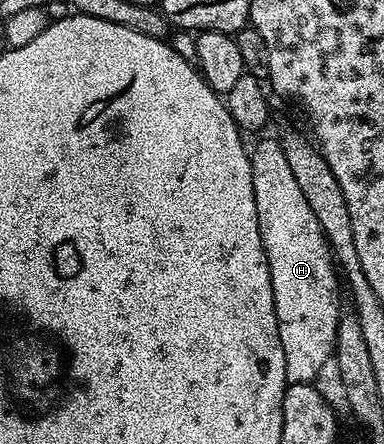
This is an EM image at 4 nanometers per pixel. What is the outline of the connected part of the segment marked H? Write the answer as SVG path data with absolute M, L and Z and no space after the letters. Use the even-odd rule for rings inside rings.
M262 139L248 151L252 169L252 193L256 197L256 217L260 225L260 241L268 257L268 273L272 277L272 297L274 312L278 318L278 336L284 349L284 369L287 384L309 383L317 380L322 366L331 362L334 344L338 342L338 321L344 314L342 299L338 296L340 271L331 254L326 235L321 229L320 221L312 208L300 193L296 177L292 175L291 166L284 157L284 149L279 140Z

